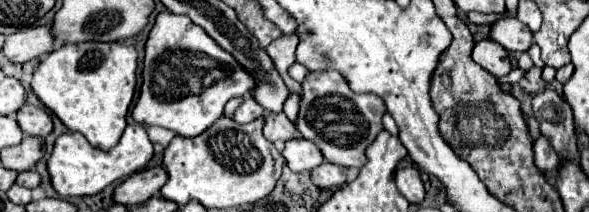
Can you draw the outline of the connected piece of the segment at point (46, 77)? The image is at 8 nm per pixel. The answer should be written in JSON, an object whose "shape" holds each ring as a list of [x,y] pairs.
{"shape":[[[129,42],[63,44],[41,60],[31,82],[33,92],[69,130],[81,132],[101,150],[109,150],[119,142],[127,126],[127,110],[133,102],[135,86],[137,50]]]}

